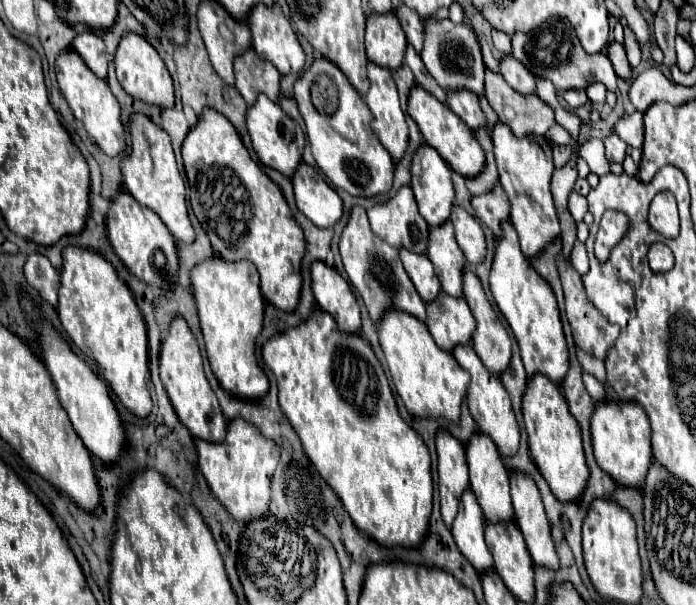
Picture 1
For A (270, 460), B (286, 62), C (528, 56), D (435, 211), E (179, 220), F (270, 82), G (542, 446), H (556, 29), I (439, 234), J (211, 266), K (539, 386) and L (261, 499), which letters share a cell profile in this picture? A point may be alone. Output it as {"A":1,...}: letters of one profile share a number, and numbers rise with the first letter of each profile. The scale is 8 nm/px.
{"A":1,"B":2,"C":3,"D":4,"E":5,"F":6,"G":7,"H":3,"I":8,"J":9,"K":7,"L":1}

